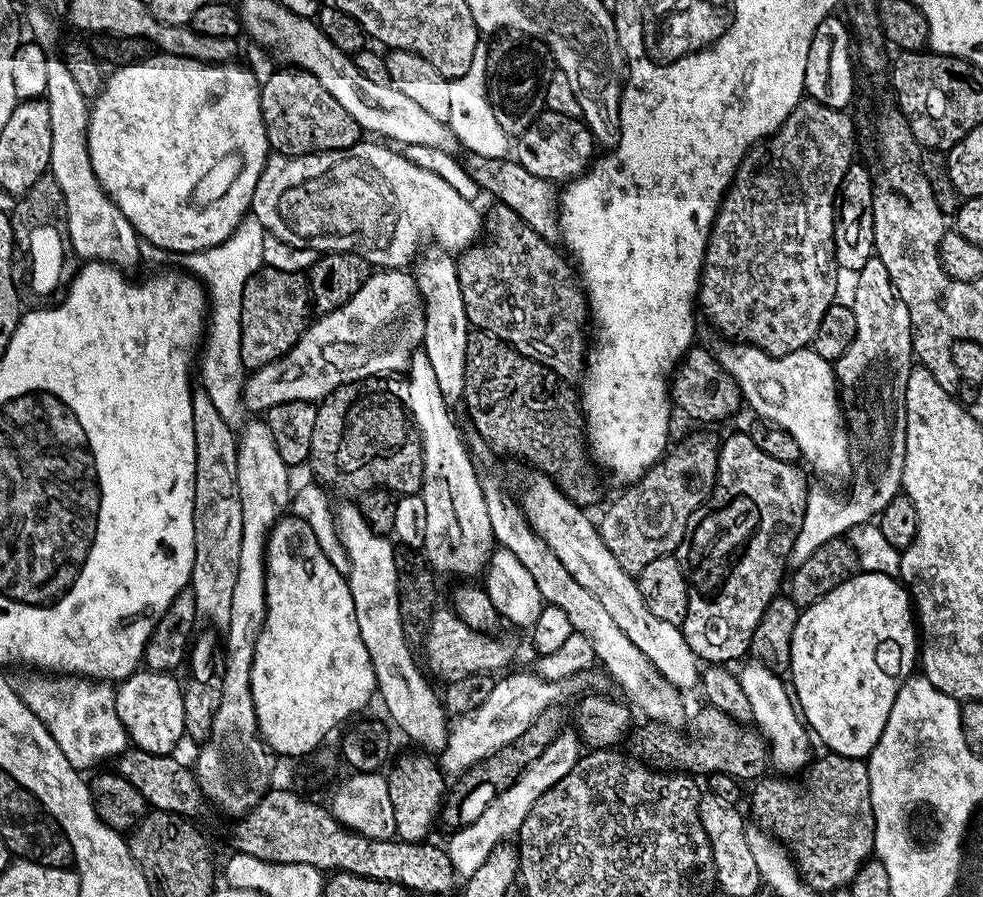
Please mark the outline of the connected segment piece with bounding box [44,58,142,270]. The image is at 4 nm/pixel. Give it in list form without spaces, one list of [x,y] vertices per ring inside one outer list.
[[[49,59],[46,66],[46,90],[44,96],[50,106],[50,162],[48,172],[58,182],[62,198],[66,202],[68,248],[76,251],[84,262],[112,264],[115,268],[129,270],[141,263],[140,237],[134,226],[118,210],[115,202],[102,190],[88,154],[88,109],[89,101],[84,98],[63,59]]]

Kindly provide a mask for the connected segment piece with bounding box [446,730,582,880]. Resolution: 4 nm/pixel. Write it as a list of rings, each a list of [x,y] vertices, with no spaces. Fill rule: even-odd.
[[[572,730],[560,732],[550,746],[546,747],[546,750],[542,751],[534,762],[522,770],[521,776],[509,789],[496,793],[493,801],[486,806],[486,810],[474,822],[464,828],[455,829],[449,835],[452,837],[449,838],[448,844],[446,843],[446,851],[455,875],[467,880],[478,870],[482,862],[486,862],[486,858],[490,858],[490,850],[494,850],[500,844],[515,837],[520,831],[522,822],[526,822],[530,810],[534,810],[534,802],[538,802],[538,798],[542,798],[542,794],[546,794],[546,790],[550,790],[550,786],[554,786],[554,782],[566,778],[566,774],[570,774],[570,770],[574,770],[581,755],[582,741],[579,735]]]

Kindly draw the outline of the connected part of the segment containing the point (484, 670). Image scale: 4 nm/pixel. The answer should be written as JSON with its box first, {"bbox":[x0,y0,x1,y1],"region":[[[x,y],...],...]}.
{"bbox":[422,607,516,682],"region":[[[437,607],[422,643],[424,656],[428,659],[427,671],[433,677],[436,675],[438,679],[444,680],[443,682],[461,680],[467,676],[499,673],[504,670],[499,668],[506,667],[515,658],[516,644],[508,636],[502,637],[501,640],[498,637],[499,635],[479,632],[466,626],[466,622],[462,622],[462,618],[458,618],[451,607]]]}

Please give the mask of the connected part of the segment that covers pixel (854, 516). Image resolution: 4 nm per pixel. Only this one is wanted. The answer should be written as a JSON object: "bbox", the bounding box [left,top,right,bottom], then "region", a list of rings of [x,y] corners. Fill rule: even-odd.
{"bbox":[792,258,914,565],"region":[[[877,258],[866,262],[862,270],[855,273],[856,293],[850,299],[850,307],[854,314],[856,333],[854,342],[850,342],[850,350],[842,354],[834,362],[834,371],[840,399],[844,407],[844,419],[851,439],[854,441],[854,463],[852,466],[852,492],[839,496],[836,492],[827,492],[824,488],[809,487],[806,498],[806,514],[798,534],[794,538],[792,555],[793,565],[806,562],[822,542],[843,537],[851,528],[859,524],[869,523],[879,517],[891,499],[902,492],[902,470],[906,458],[906,386],[910,382],[910,374],[914,367],[911,344],[910,312],[906,303],[896,295],[892,288],[886,266]]]}

